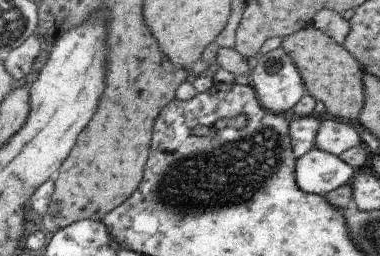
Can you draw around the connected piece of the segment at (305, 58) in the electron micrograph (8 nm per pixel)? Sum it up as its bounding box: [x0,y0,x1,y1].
[279,24,363,118]

